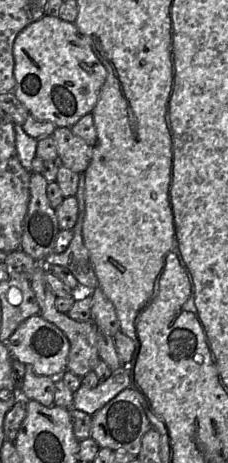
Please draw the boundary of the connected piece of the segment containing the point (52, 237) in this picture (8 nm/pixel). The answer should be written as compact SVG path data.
M31 172L30 199L20 244L21 250L41 264L50 254L55 253L60 231L55 209L47 197L47 184L41 173Z

